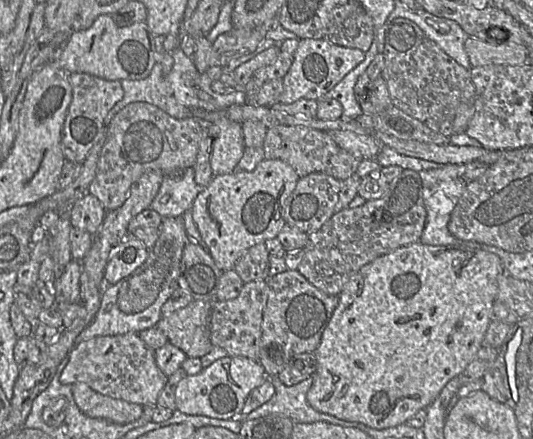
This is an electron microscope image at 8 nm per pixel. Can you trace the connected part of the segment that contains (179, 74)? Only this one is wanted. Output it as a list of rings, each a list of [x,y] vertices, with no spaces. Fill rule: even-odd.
[[[266,38],[257,48],[246,55],[231,60],[226,66],[210,66],[205,73],[200,74],[191,57],[184,54],[181,48],[175,48],[171,53],[173,57],[173,67],[168,75],[163,75],[162,66],[156,61],[150,74],[139,80],[122,79],[120,80],[124,90],[123,98],[118,101],[107,113],[104,118],[104,125],[108,126],[116,113],[131,102],[147,102],[153,104],[169,114],[170,116],[183,119],[194,117],[195,111],[221,111],[234,104],[244,104],[246,95],[244,86],[237,84],[231,93],[220,94],[212,89],[212,83],[219,80],[223,73],[233,72],[239,65],[249,61],[267,48],[273,46],[277,41]]]

